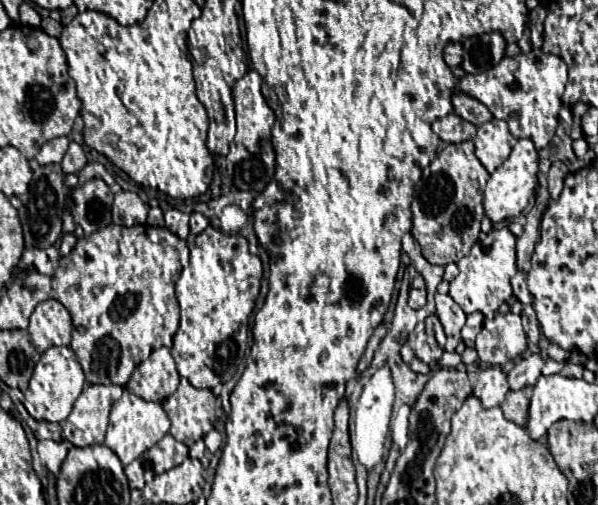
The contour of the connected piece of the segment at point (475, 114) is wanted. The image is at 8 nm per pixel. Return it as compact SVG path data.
M454 93L452 105L456 115L460 115L464 121L470 121L474 125L484 125L492 119L492 113L488 111L488 107L466 93Z

